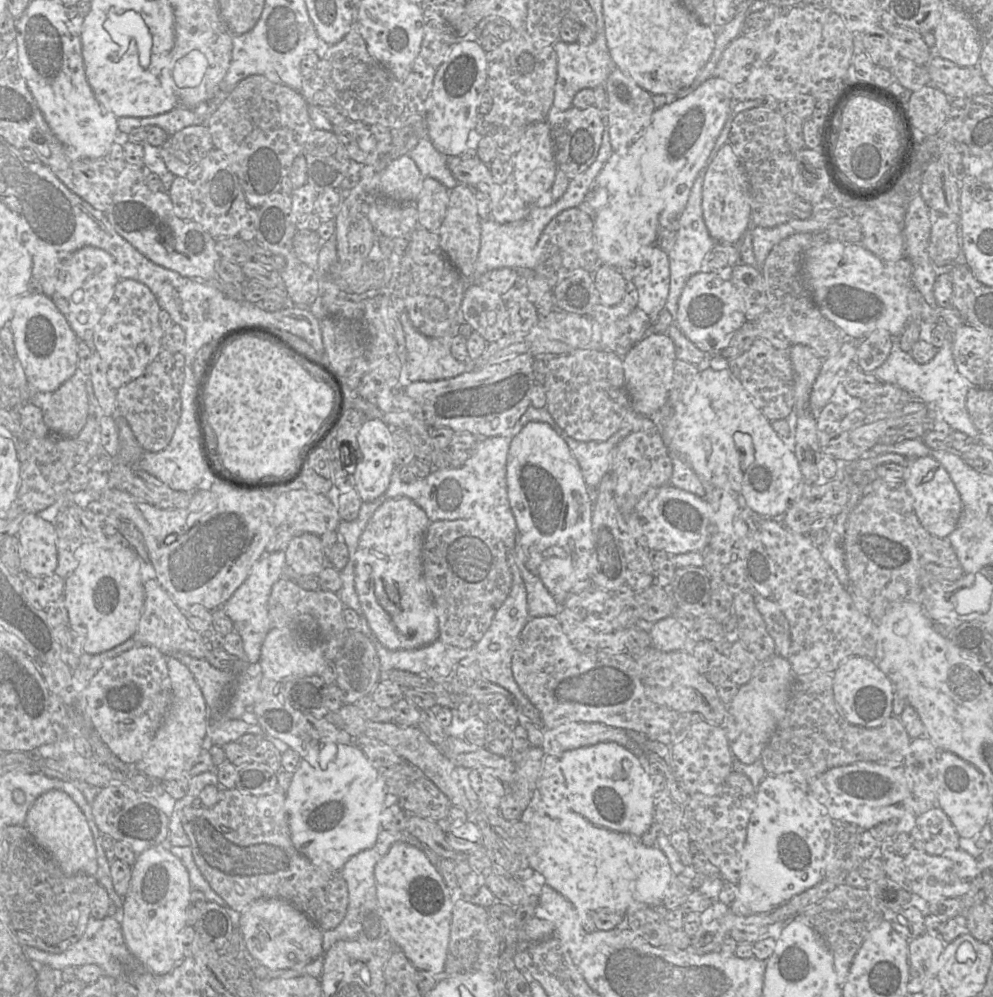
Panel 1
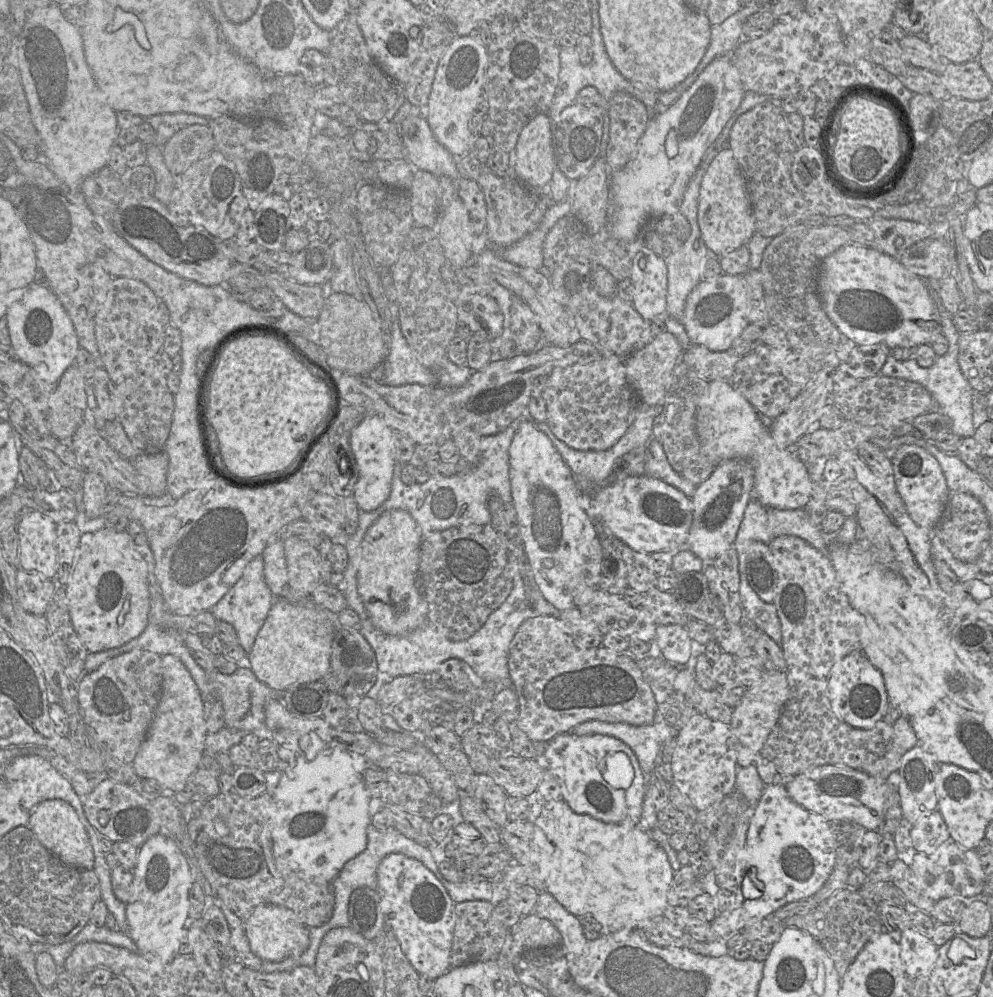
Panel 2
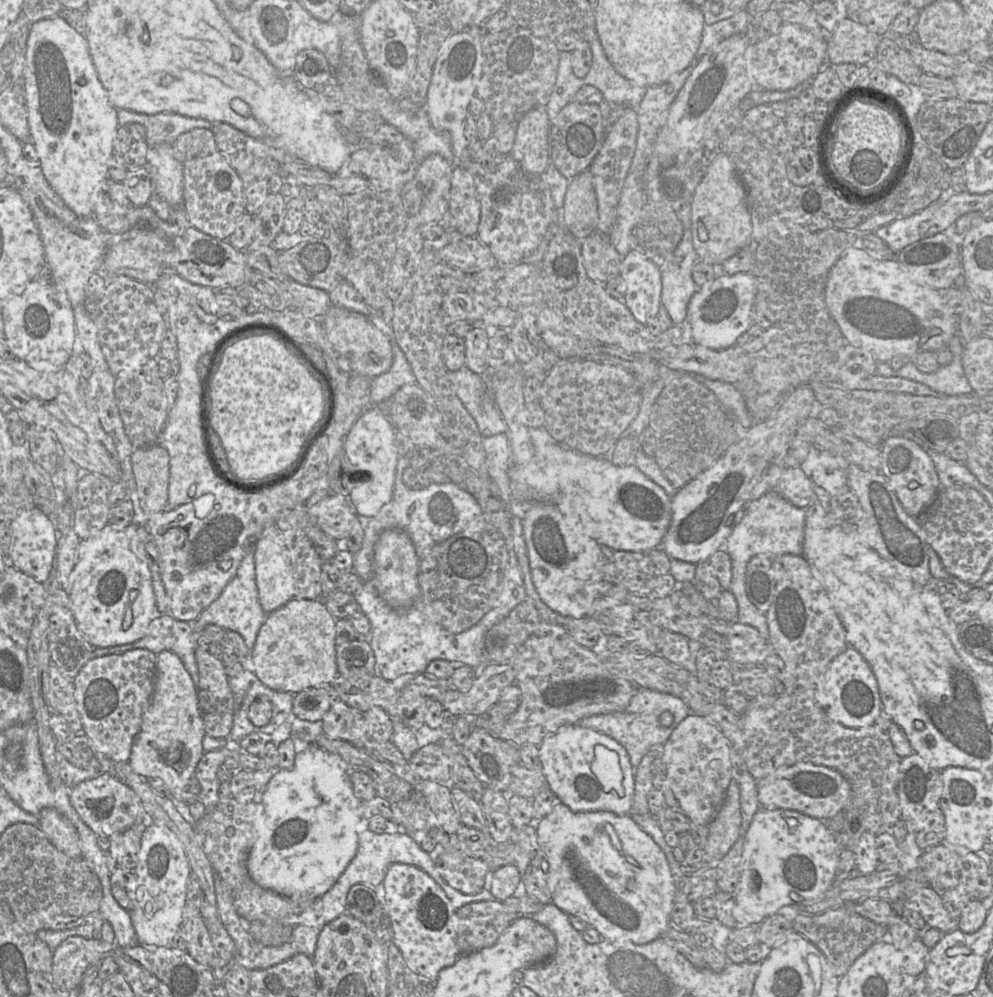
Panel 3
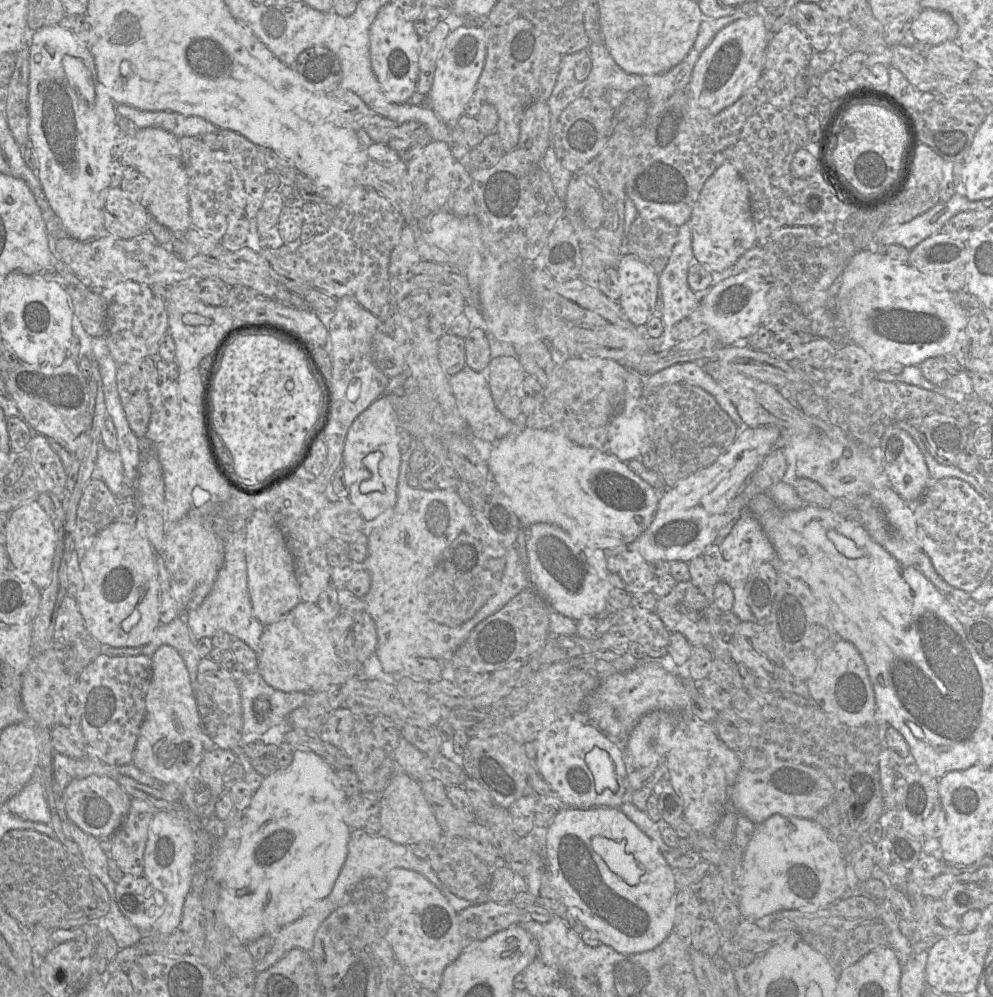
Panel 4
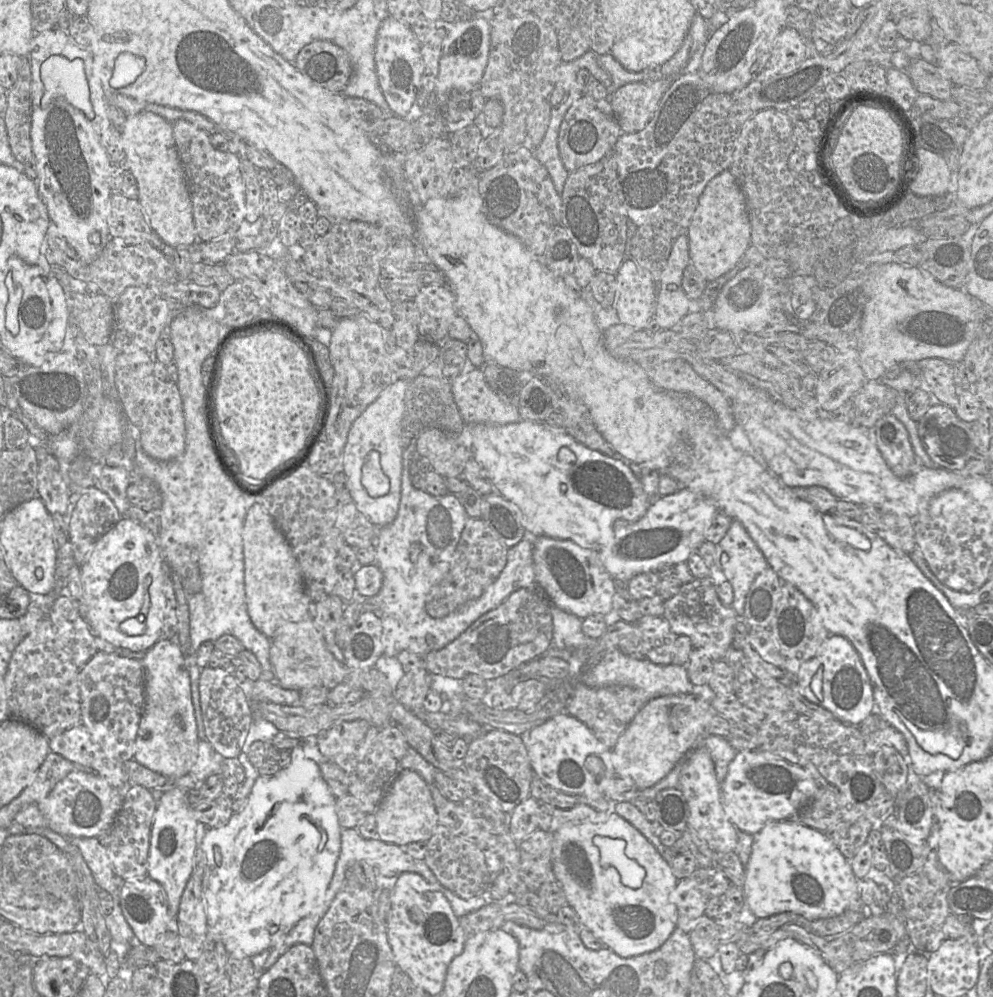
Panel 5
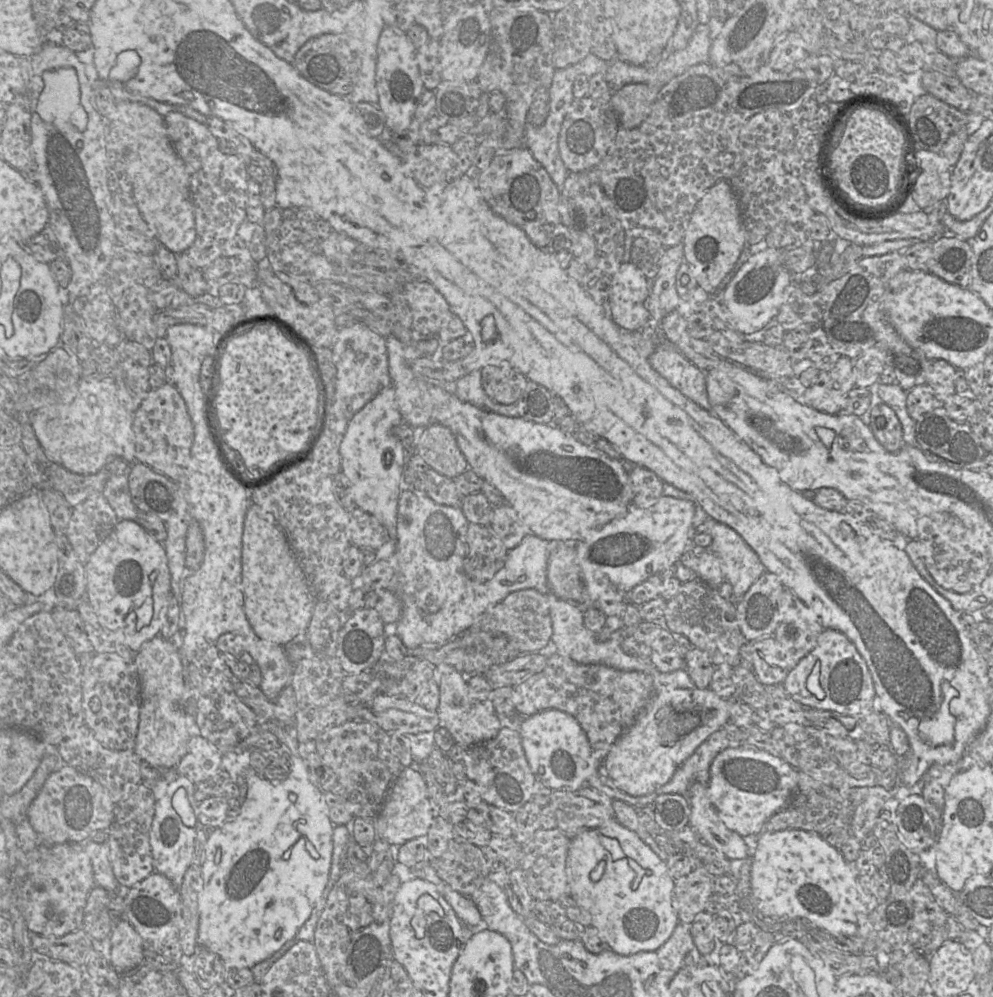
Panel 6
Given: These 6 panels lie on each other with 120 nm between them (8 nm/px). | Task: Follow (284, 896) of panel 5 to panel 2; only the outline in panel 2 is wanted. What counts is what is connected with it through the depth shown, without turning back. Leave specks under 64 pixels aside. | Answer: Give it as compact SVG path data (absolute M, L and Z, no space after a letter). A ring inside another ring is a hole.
M329 746L308 761L306 755L297 755L294 767L282 771L282 776L272 797L275 802L273 815L273 855L280 872L294 872L304 880L331 883L344 865L363 852L367 846L367 830L371 823L370 795L363 780L366 766L363 755L354 755L344 747Z

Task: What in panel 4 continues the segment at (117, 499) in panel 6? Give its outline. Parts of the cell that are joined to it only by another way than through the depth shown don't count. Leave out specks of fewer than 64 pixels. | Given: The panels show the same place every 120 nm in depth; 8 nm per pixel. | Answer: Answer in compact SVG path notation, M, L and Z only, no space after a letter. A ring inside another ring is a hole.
M101 442L92 478L103 480L113 495L118 494L124 483L124 469L119 452L108 450Z

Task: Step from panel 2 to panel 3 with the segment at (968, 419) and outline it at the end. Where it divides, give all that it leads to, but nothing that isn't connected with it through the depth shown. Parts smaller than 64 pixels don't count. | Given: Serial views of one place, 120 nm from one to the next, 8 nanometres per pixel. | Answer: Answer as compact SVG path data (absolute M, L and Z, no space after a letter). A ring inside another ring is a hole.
M955 334L948 344L952 354L952 361L939 367L933 373L922 373L917 369L914 362L908 360L899 370L893 370L889 363L878 363L876 375L883 377L900 377L926 385L933 391L950 395L964 395L972 392L963 370L962 350L963 342L958 334Z

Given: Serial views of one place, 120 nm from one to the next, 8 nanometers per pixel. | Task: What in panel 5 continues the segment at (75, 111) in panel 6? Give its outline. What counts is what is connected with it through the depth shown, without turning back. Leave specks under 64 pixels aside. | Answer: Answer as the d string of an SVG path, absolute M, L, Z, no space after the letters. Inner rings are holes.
M61 55L49 57L41 66L41 80L47 89L42 106L56 95L63 95L75 108L92 120L95 112L90 100L90 90L81 59L69 60Z

